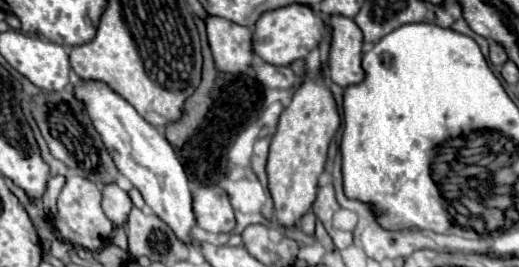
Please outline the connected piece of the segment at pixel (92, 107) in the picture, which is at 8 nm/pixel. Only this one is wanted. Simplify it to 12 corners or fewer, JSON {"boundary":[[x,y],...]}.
{"boundary":[[102,81],[72,91],[118,171],[190,243],[188,177],[166,137]]}

